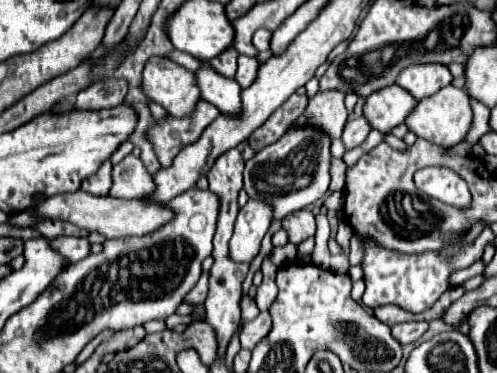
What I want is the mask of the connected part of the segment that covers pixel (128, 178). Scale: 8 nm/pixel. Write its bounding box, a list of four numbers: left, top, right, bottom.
[110,154,154,198]

